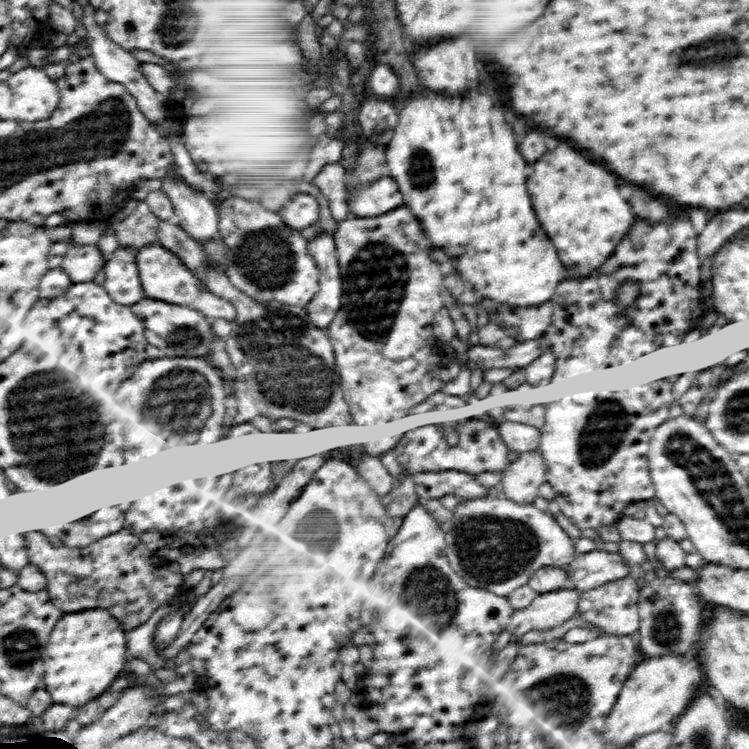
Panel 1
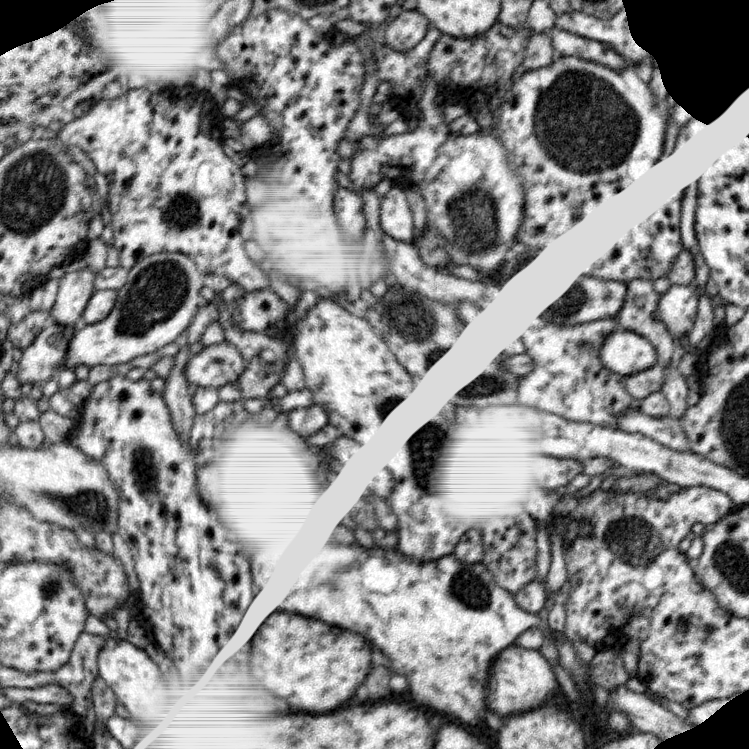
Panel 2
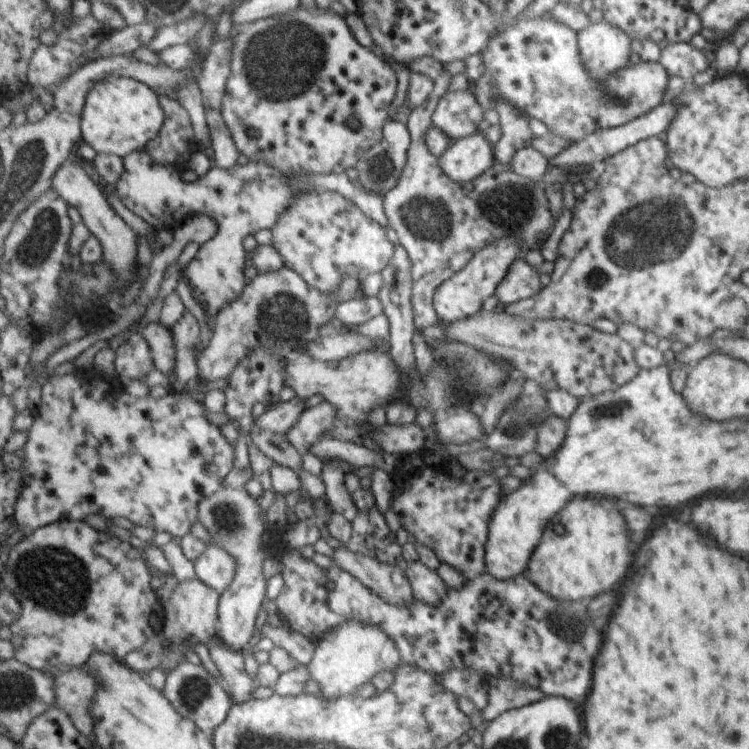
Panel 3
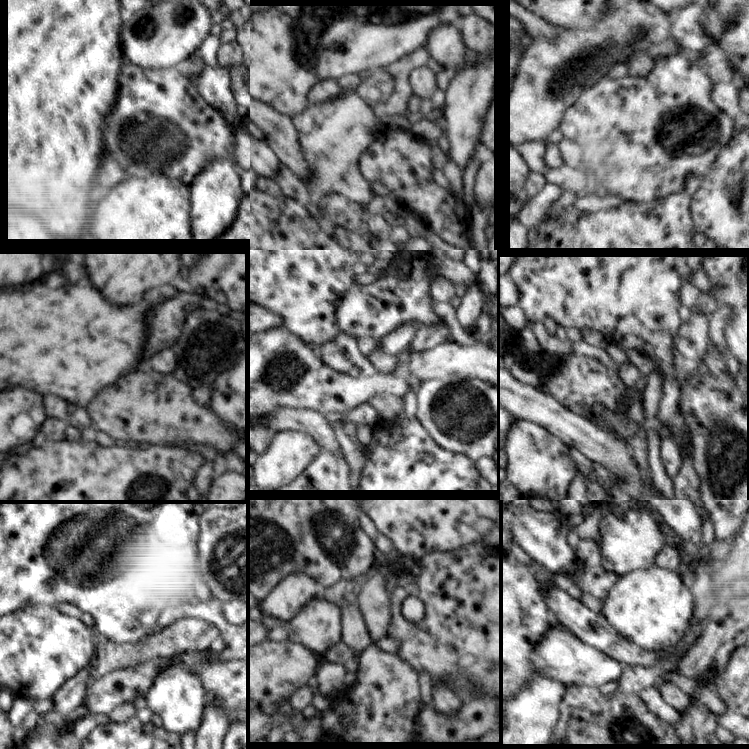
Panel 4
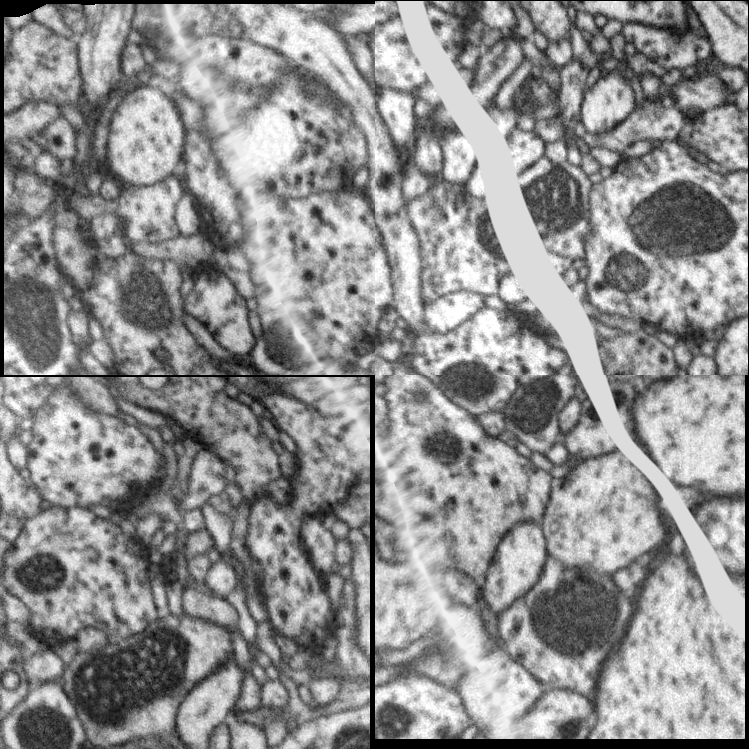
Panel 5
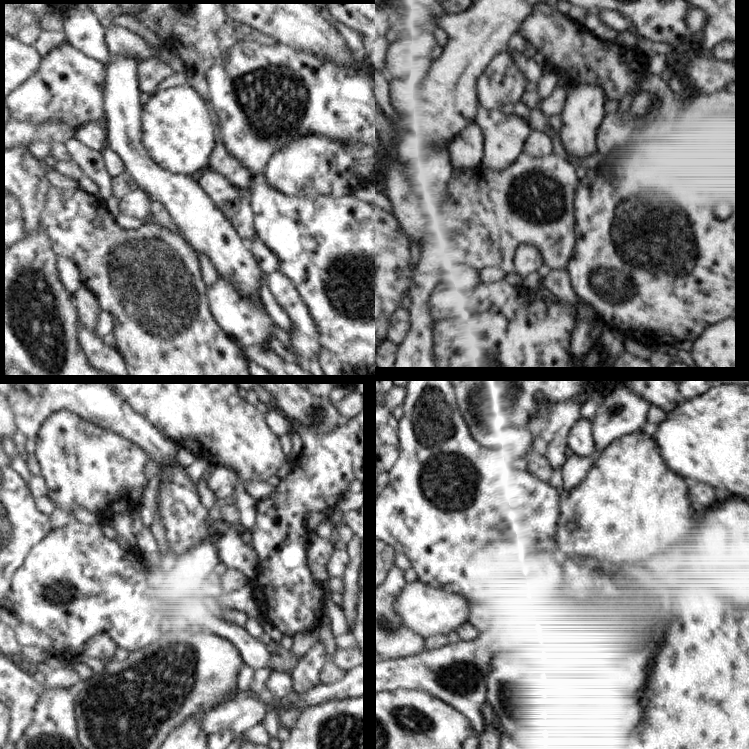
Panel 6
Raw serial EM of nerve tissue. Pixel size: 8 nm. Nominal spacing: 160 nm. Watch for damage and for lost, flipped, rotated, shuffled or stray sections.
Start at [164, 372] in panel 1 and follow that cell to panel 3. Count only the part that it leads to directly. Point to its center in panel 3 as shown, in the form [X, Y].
[253, 197]

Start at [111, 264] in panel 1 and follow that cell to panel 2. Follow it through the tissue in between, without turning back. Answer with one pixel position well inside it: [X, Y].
[639, 316]

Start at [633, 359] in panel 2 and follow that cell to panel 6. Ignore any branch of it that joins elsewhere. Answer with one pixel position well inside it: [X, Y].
[505, 136]

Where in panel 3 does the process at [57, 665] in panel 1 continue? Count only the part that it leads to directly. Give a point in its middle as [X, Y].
[123, 115]

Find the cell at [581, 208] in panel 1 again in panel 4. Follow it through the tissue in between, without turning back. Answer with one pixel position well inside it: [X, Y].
[142, 226]

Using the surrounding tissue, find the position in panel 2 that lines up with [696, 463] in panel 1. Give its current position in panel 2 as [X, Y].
[53, 496]

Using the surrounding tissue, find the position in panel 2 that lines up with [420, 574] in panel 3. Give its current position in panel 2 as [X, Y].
[211, 511]

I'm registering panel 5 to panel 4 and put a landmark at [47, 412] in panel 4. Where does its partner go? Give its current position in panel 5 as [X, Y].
[700, 357]

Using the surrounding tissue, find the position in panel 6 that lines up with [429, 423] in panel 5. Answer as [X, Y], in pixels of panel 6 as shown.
[432, 452]

